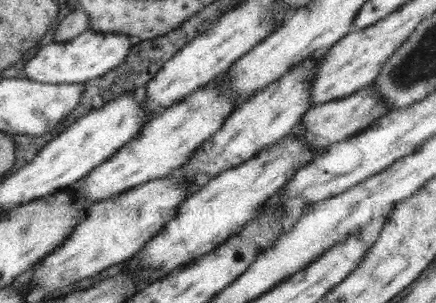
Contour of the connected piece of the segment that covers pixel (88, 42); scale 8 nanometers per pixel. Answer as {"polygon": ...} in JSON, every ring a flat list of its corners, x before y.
{"polygon":[[85,32,83,36,77,36,64,43,50,43,38,49,25,67,25,76,37,82,51,84,85,83,91,78,99,78,107,72,121,66,128,58,129,51,134,45,134,40,129,36,115,36,115,34,97,34,97,32]]}

